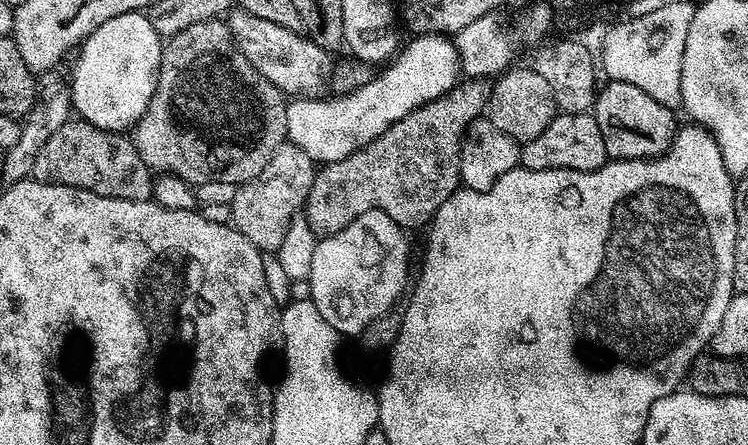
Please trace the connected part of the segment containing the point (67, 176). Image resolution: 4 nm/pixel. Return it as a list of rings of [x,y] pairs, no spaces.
[[[79,118],[69,119],[46,139],[34,159],[31,175],[44,184],[74,186],[126,202],[151,201],[154,196],[154,173],[142,162],[131,139],[119,132],[95,128]]]

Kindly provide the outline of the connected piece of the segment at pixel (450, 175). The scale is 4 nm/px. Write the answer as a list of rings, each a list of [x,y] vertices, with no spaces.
[[[465,79],[438,99],[415,108],[410,114],[406,114],[406,118],[394,122],[394,126],[387,128],[362,150],[351,152],[341,160],[325,163],[317,171],[314,186],[310,186],[308,202],[302,209],[303,217],[308,221],[312,233],[317,238],[333,236],[338,234],[338,230],[346,230],[346,226],[350,226],[354,218],[362,218],[373,210],[391,216],[399,228],[423,229],[436,215],[436,211],[443,208],[461,187],[460,144],[468,127],[485,115],[489,91],[489,85],[483,79]]]

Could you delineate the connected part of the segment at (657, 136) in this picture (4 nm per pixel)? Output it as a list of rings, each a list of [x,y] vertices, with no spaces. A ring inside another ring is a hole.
[[[608,80],[605,85],[595,93],[594,115],[598,130],[602,130],[602,142],[606,142],[606,154],[613,160],[650,160],[662,155],[678,131],[673,109],[654,102],[650,94],[630,86],[630,82]]]

